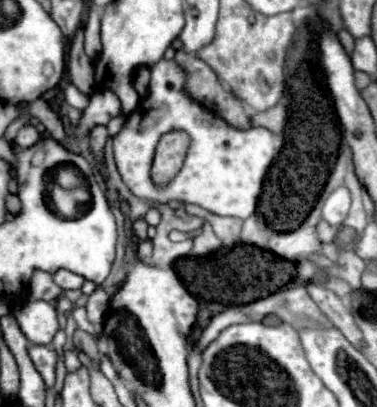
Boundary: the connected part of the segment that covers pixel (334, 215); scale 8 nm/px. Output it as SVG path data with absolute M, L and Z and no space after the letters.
M340 187L326 199L324 209L322 209L322 219L328 225L340 227L344 219L348 217L348 209L350 209L350 193L346 187Z

